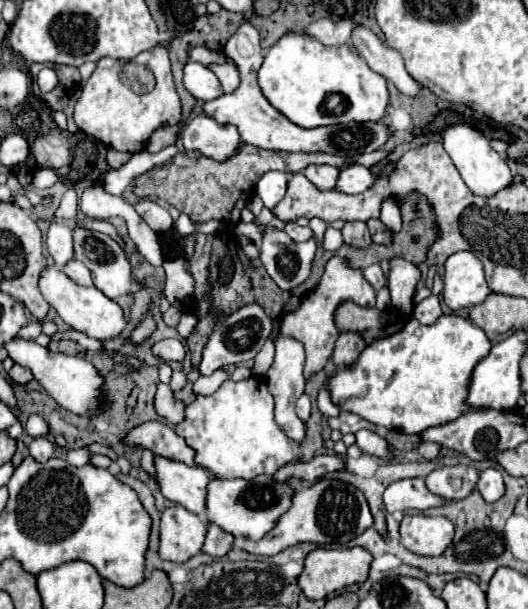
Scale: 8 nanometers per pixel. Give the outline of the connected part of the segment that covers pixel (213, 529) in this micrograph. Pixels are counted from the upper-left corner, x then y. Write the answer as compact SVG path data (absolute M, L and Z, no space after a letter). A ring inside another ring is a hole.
M209 524L209 532L207 532L207 538L203 544L203 552L209 556L217 556L217 558L225 556L233 548L233 540L235 540L233 534L227 534L225 530L221 530L215 524Z

